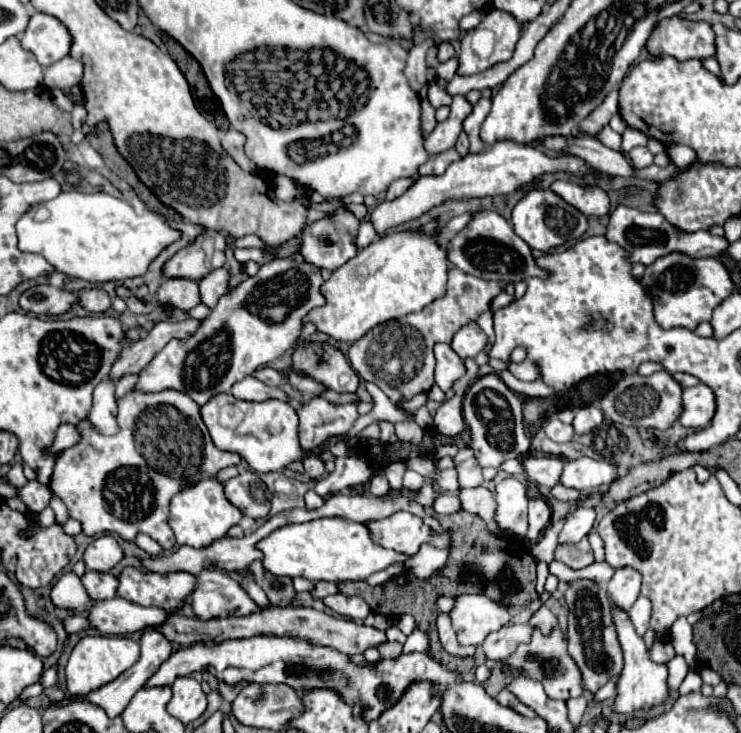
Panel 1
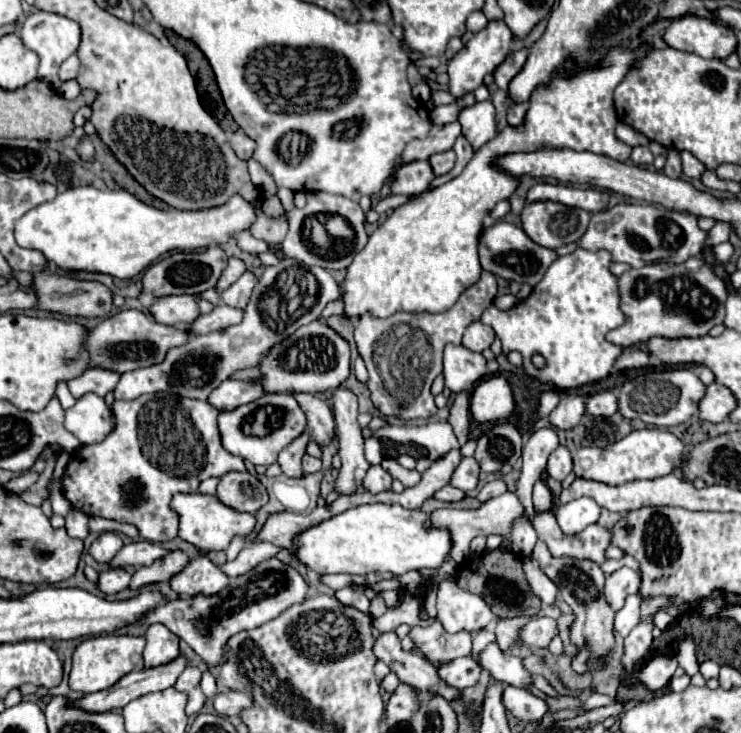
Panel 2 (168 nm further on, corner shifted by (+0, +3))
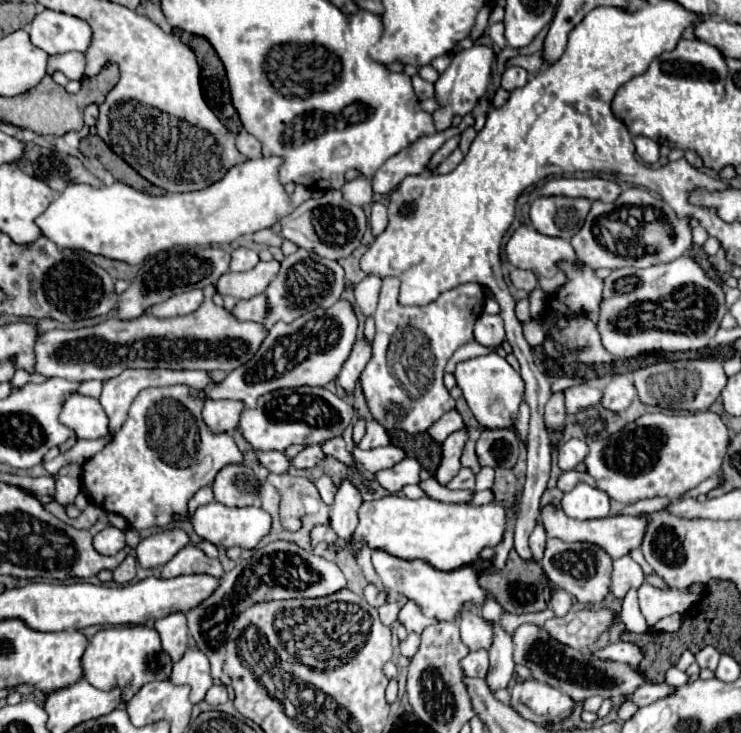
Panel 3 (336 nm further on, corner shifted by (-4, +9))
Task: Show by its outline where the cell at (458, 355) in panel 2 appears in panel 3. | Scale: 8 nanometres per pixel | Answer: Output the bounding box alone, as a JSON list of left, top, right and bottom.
[456,354,524,428]

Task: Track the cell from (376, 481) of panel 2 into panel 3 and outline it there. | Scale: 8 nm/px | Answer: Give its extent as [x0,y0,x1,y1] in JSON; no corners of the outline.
[376,458,420,492]

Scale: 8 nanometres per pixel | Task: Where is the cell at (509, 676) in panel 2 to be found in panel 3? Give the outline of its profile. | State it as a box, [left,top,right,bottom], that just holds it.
[456,610,492,650]

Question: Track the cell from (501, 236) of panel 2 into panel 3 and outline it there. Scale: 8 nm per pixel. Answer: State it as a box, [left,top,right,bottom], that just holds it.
[506,226,578,294]

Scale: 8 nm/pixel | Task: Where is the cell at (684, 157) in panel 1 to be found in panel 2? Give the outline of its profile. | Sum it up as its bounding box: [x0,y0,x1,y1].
[680,152,704,178]

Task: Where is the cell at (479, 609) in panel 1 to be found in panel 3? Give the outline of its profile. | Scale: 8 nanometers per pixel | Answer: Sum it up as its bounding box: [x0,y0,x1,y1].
[372,548,484,622]

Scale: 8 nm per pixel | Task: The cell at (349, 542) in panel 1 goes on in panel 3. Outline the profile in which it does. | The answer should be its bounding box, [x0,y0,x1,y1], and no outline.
[352,496,506,572]

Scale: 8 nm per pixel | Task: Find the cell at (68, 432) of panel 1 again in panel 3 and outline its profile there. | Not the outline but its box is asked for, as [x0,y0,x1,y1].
[60,394,108,440]

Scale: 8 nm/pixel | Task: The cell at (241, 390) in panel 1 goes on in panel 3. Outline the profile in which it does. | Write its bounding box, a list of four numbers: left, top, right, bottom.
[202,400,244,432]

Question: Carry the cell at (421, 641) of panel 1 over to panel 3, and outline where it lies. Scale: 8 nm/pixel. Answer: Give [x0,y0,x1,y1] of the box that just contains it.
[400,634,420,658]

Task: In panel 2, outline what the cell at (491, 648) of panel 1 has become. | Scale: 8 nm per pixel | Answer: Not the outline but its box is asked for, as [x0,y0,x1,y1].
[518,616,556,648]

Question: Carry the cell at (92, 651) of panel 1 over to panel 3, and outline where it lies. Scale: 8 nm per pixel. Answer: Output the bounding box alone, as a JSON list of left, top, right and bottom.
[84,626,172,704]

